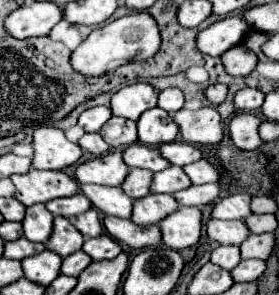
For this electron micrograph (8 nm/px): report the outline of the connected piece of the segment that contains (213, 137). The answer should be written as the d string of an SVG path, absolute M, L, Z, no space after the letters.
M207 105L197 111L181 109L173 115L173 121L179 127L181 141L191 145L215 145L223 139L221 117L215 107Z

